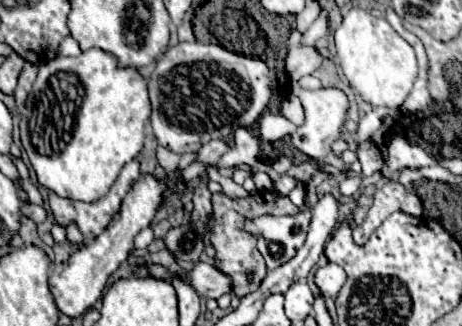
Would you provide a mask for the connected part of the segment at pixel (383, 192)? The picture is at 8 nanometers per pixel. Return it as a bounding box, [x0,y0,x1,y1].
[353,181,423,245]

